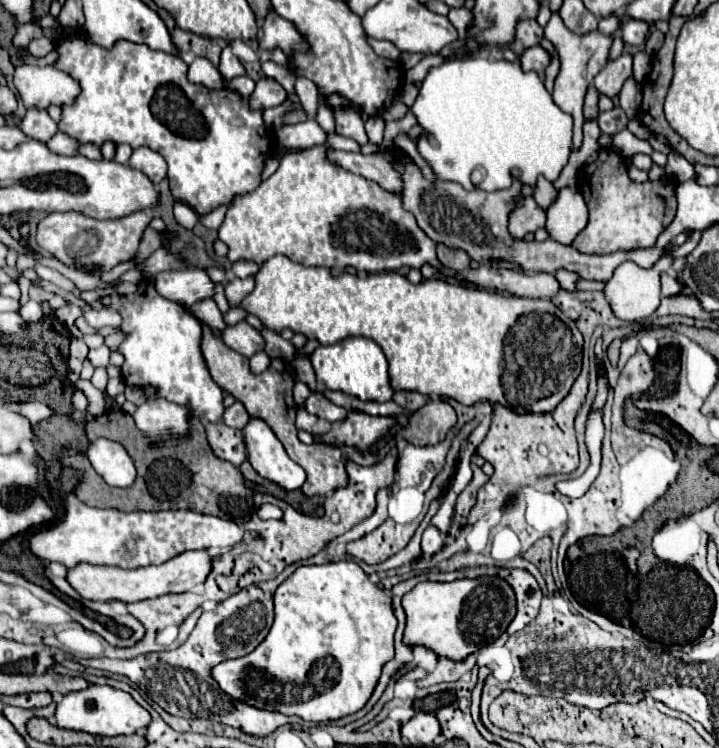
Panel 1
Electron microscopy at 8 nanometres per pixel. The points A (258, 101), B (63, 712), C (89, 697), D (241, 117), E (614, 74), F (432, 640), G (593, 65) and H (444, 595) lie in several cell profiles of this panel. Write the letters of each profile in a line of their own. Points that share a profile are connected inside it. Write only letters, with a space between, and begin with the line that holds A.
A
B C
D
E
F H
G

